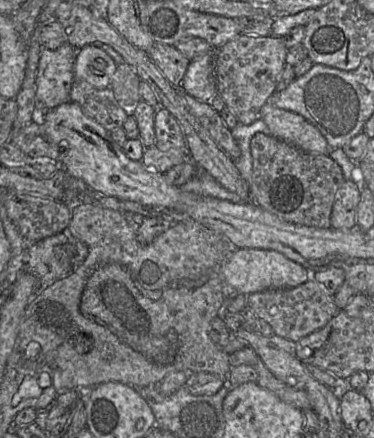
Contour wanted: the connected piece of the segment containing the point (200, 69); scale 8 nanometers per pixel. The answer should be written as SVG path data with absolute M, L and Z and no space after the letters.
M213 53L191 60L179 87L192 97L210 103L217 93Z

